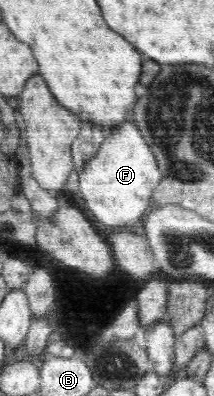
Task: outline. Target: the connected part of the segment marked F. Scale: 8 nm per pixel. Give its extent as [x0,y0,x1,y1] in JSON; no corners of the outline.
[79,119,162,230]

